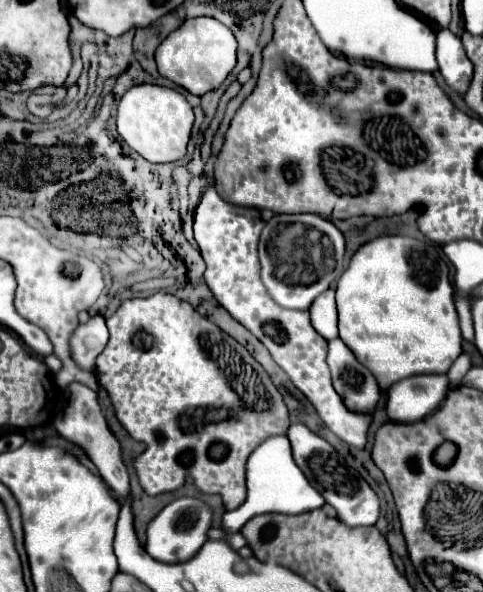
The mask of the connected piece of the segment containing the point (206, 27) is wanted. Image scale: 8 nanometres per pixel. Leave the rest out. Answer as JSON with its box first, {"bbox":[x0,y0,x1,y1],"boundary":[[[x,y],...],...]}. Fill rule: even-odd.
{"bbox":[156,17,236,97],"boundary":[[[196,17],[188,19],[172,31],[156,49],[158,73],[176,85],[184,87],[192,95],[202,97],[208,91],[218,89],[236,65],[236,39],[232,31],[216,19]]]}

